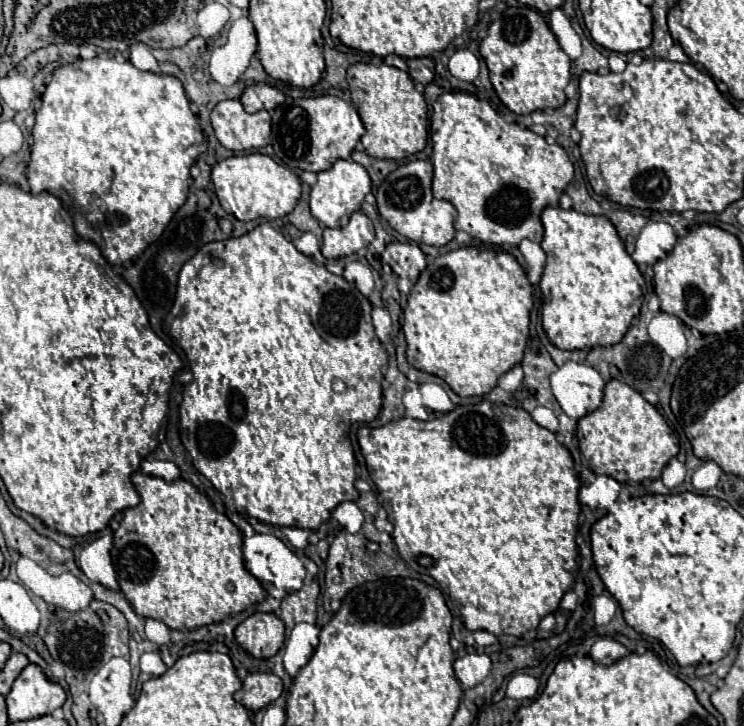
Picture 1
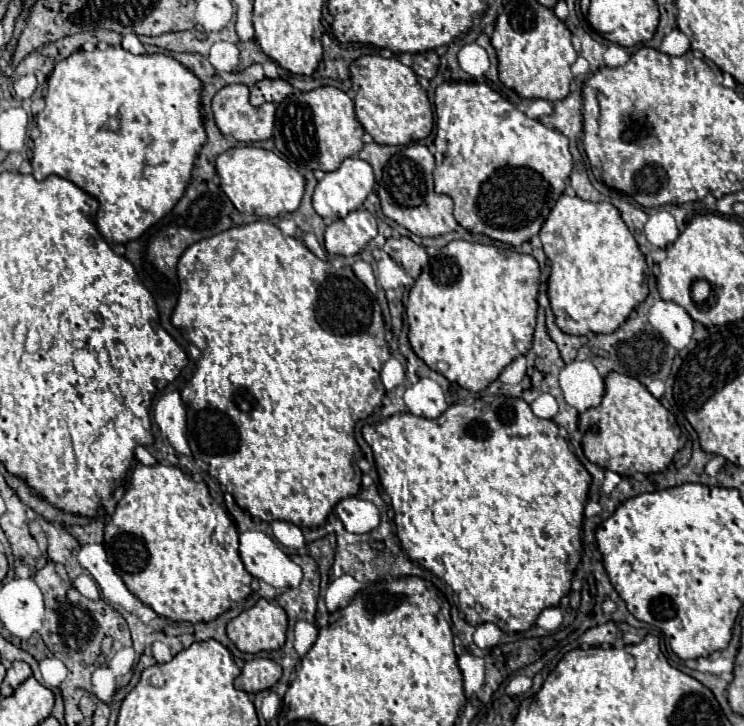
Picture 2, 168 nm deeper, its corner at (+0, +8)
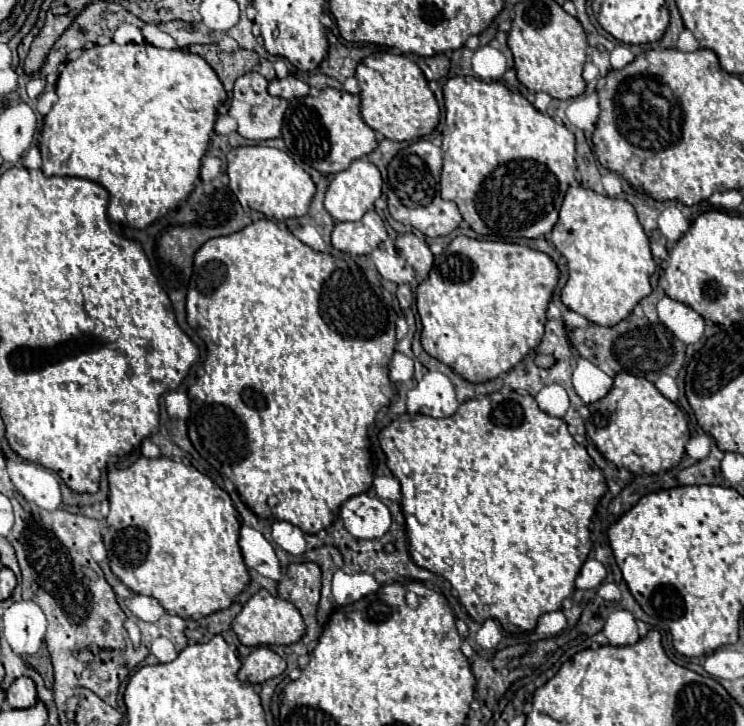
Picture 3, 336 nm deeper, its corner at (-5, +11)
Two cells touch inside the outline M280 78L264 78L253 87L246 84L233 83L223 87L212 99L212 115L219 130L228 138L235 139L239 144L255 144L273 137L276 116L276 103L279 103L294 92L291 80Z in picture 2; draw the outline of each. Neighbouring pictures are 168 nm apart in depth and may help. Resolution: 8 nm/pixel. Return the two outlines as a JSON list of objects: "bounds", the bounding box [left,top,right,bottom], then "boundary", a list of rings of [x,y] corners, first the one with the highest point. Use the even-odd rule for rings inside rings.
[{"bounds":[250,76,294,107],"boundary":[[[283,76],[276,80],[264,78],[264,80],[256,82],[253,87],[250,87],[250,103],[259,107],[266,102],[279,103],[285,100],[294,92],[294,86],[289,78],[287,80],[284,78]]]},{"bounds":[212,83,276,144],"boundary":[[[242,83],[228,84],[212,99],[212,115],[219,130],[239,144],[255,144],[273,137],[276,103],[266,102],[255,107],[250,103],[250,87]]]}]

